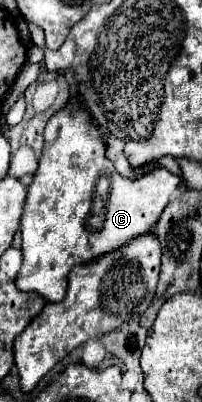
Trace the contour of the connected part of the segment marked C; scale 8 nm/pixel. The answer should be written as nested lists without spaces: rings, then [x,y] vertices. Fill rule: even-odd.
[[[78,101],[68,103],[64,111],[58,111],[46,127],[46,143],[42,151],[42,161],[34,175],[32,185],[28,187],[28,201],[24,207],[20,233],[22,233],[22,267],[16,275],[16,287],[20,291],[34,291],[50,303],[58,303],[66,293],[66,275],[74,265],[96,261],[98,257],[116,251],[122,245],[128,245],[140,235],[146,235],[158,223],[164,207],[168,205],[172,193],[180,185],[180,177],[170,173],[168,169],[152,169],[138,181],[130,181],[122,177],[112,161],[106,159],[104,137],[90,119],[86,119],[86,111],[78,107]]]

